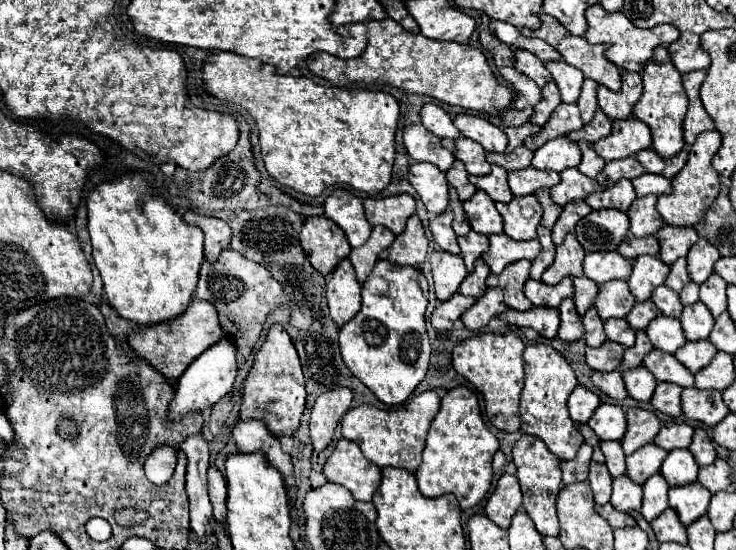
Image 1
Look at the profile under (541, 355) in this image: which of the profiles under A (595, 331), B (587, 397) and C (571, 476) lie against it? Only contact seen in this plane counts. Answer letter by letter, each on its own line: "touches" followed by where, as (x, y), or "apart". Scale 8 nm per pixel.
A: apart
B: touches (568, 406)
C: touches (575, 455)

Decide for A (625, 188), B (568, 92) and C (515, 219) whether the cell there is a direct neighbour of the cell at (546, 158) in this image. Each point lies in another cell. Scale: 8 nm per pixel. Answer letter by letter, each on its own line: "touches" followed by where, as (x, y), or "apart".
A: apart
B: apart
C: apart

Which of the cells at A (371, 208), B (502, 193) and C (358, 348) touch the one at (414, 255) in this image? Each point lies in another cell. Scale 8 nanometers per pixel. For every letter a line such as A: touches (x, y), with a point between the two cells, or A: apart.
A: touches (405, 225)
B: apart
C: touches (400, 264)

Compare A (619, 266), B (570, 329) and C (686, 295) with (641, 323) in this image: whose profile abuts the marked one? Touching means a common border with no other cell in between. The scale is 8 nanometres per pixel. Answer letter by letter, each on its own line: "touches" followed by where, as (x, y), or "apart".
A: apart
B: apart
C: apart

